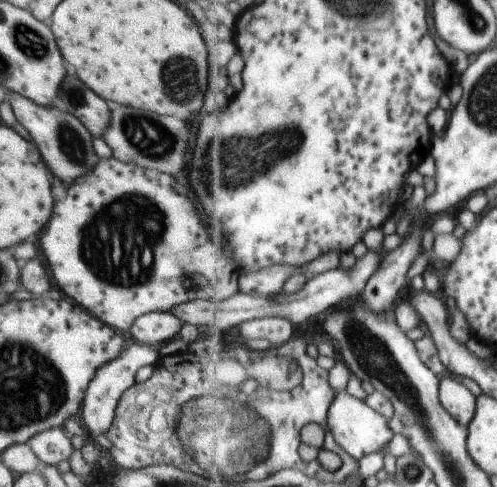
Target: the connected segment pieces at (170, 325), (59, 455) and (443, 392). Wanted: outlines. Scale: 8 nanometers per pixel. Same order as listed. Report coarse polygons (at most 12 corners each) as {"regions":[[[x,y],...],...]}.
{"regions":[[[173,313],[138,316],[133,342],[156,347],[179,336],[184,322]],[[62,426],[27,440],[44,466],[67,460],[73,450]],[[445,374],[440,399],[469,428],[478,404],[472,390]]]}

